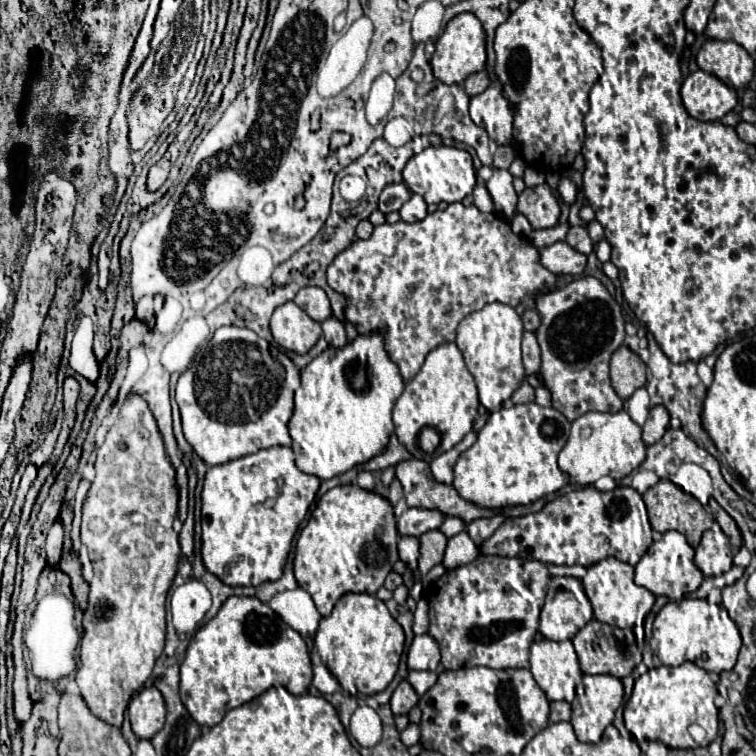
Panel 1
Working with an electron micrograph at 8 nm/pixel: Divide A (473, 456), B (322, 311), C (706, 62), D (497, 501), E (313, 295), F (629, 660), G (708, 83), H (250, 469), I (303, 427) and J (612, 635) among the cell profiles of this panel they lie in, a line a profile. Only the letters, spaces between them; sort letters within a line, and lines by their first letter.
A D
B E
C
F J
G
H
I

